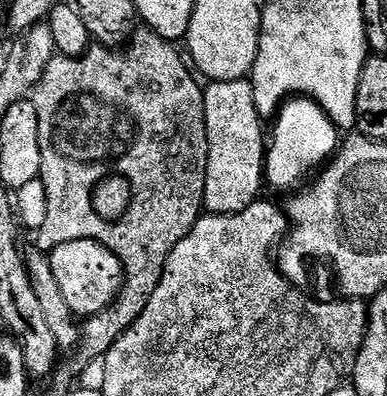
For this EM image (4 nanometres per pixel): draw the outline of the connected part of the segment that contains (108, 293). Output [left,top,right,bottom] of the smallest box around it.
[50,241,123,319]

